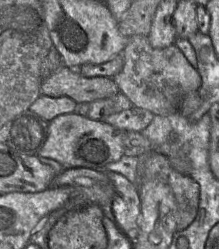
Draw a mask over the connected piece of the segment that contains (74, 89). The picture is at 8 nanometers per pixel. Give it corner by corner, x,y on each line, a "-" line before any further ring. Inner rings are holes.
61,66
42,81
41,94
49,97
69,97
77,104
111,97
120,92
110,77
86,78
76,69

